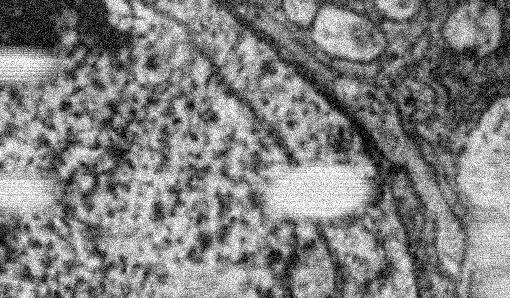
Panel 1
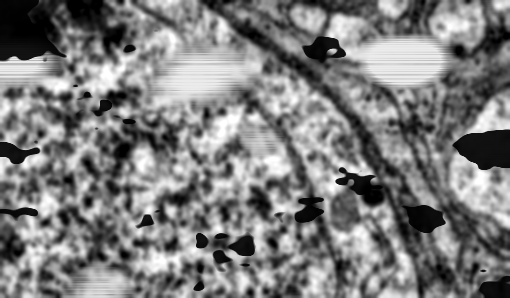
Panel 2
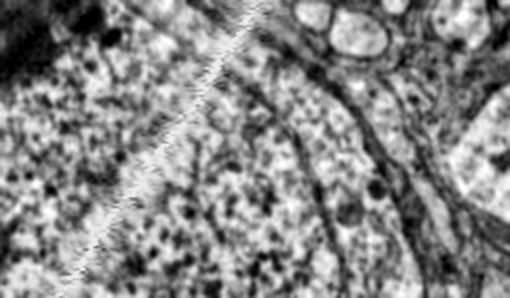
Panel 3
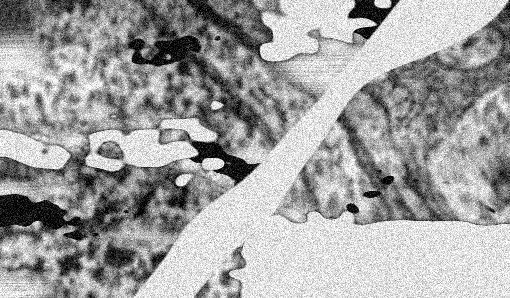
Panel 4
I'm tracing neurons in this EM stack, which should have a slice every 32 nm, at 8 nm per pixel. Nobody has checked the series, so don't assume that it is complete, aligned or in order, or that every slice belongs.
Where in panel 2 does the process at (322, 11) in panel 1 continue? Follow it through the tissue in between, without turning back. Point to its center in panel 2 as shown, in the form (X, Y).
(351, 38)

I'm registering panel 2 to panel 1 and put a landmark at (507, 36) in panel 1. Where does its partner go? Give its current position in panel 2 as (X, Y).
(492, 28)

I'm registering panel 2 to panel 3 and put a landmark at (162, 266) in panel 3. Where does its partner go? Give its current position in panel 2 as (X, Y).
(158, 272)

